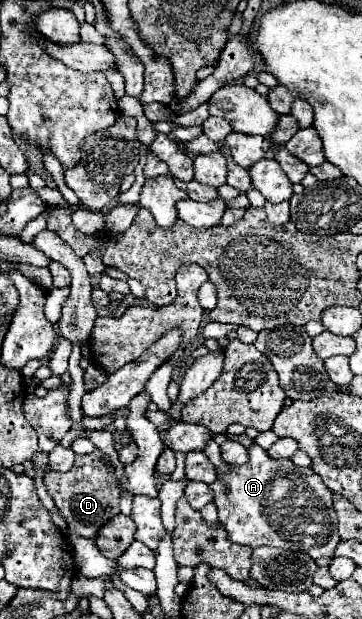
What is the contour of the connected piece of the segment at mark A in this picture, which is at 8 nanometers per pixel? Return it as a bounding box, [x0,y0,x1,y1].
[210,443,340,559]

